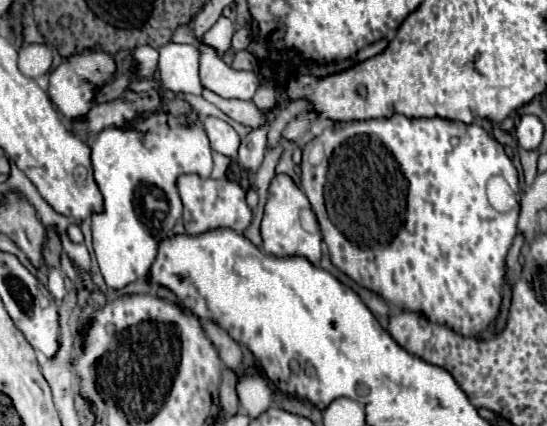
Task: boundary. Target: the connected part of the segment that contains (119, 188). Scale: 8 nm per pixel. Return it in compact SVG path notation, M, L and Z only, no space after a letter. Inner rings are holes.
M176 97L168 101L168 111L160 109L154 115L138 117L126 129L104 129L92 145L92 167L94 179L104 197L104 211L100 215L92 215L94 255L106 285L118 291L138 279L148 277L160 241L170 235L172 227L182 215L182 201L176 191L176 179L182 173L198 173L200 177L210 177L212 149L198 117L192 113L186 101ZM144 125L150 125L150 129L142 131Z

